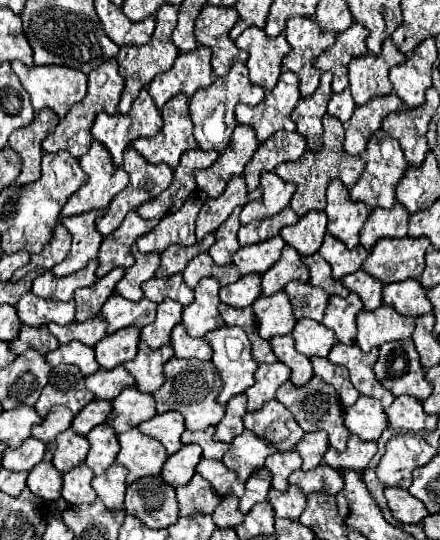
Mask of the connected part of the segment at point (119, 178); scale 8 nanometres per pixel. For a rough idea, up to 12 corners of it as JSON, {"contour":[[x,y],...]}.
{"contour":[[95,140],[79,158],[87,182],[61,218],[107,208],[129,182]]}

